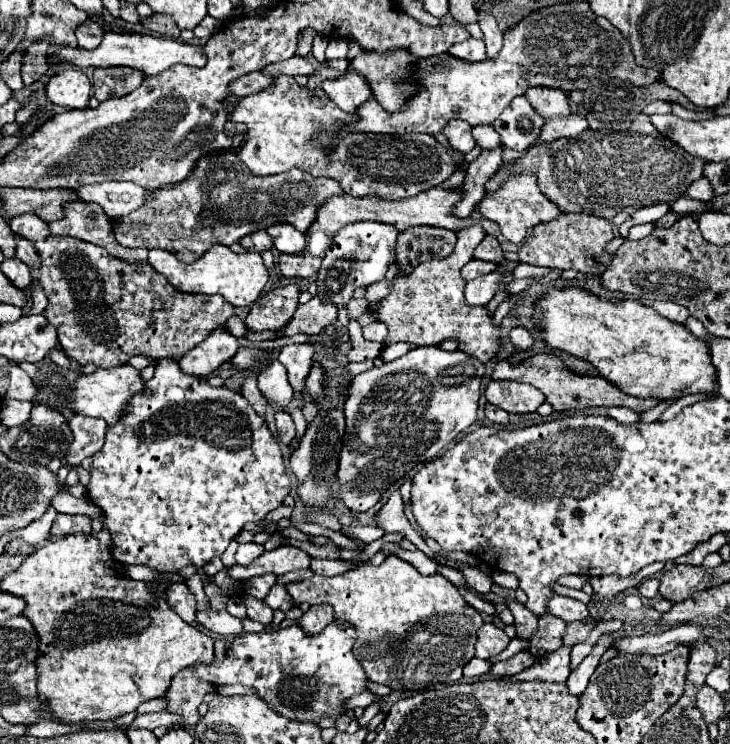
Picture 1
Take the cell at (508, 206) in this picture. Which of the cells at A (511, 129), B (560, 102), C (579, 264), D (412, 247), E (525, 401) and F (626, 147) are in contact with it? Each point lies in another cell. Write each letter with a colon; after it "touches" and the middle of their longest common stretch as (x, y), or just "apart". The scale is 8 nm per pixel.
A: apart
B: apart
C: touches (547, 221)
D: apart
E: apart
F: touches (537, 185)

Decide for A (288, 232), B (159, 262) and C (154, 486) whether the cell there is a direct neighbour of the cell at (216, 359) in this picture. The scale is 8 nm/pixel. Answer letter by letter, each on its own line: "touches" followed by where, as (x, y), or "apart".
A: apart
B: apart
C: touches (188, 373)

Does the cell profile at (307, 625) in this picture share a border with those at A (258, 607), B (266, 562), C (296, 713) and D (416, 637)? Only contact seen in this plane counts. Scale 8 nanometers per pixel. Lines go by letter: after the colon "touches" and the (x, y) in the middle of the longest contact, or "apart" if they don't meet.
A: apart
B: apart
C: touches (313, 634)
D: touches (329, 605)

